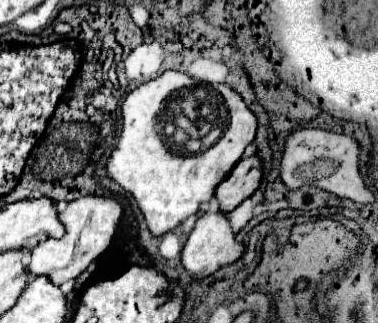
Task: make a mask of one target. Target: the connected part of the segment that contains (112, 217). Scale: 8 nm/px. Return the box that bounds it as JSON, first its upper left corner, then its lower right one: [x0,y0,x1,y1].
[26,196,124,284]

